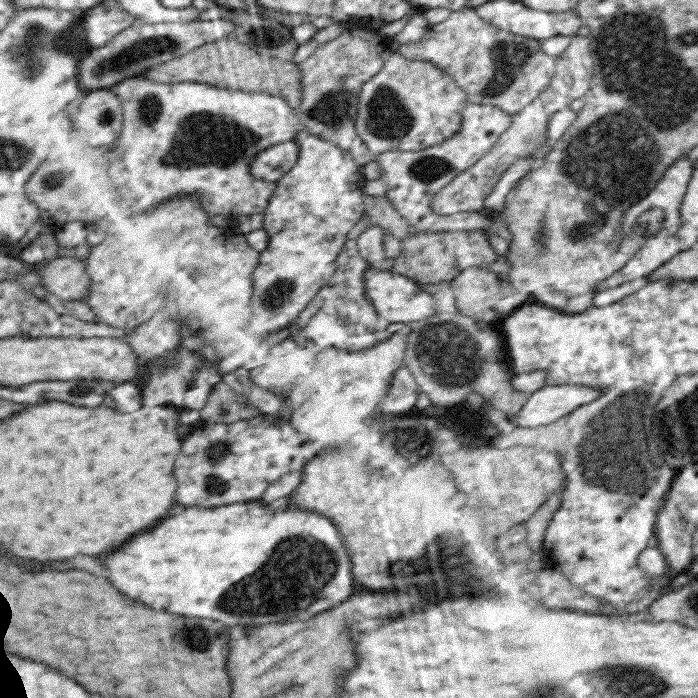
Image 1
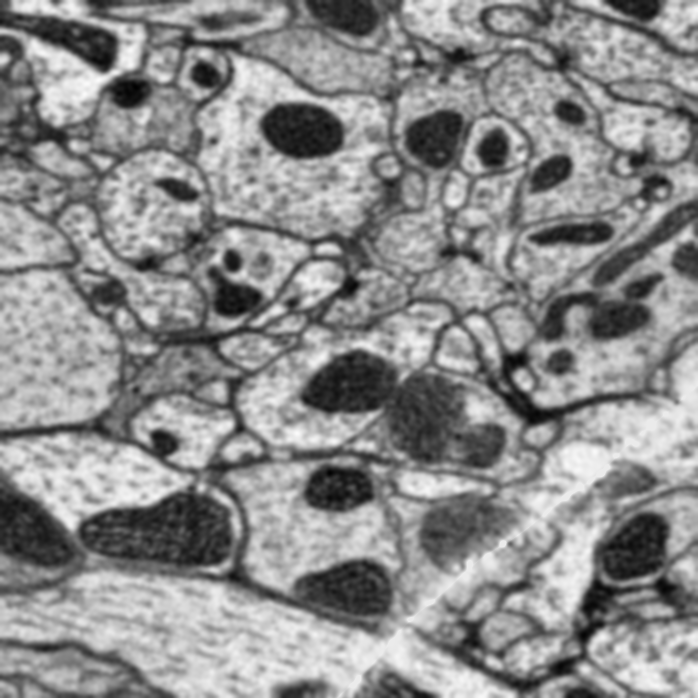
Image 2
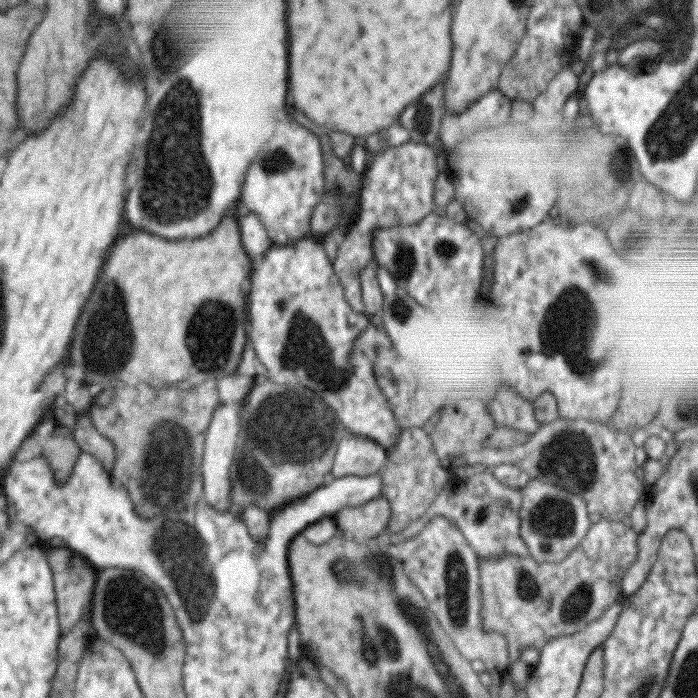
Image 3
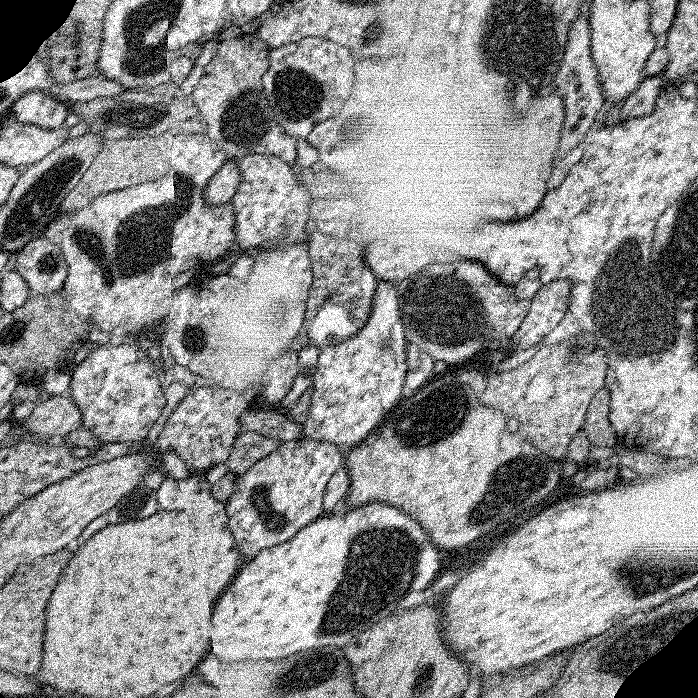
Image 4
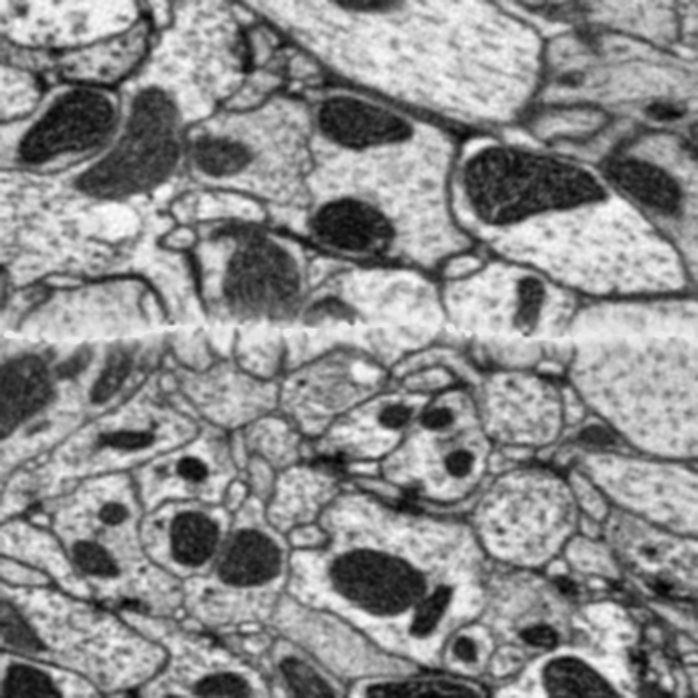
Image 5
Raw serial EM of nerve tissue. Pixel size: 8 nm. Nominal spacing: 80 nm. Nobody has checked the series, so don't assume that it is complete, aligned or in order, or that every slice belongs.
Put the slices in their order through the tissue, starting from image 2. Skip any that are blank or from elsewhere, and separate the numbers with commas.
2, 3, 5, 4, 1

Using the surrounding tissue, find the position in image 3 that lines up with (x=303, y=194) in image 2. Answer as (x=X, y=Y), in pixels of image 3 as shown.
(x=502, y=328)

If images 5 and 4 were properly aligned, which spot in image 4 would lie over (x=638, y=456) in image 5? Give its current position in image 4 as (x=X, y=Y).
(x=95, y=520)

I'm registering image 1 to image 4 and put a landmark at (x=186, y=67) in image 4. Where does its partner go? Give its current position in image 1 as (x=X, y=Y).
(x=306, y=36)

